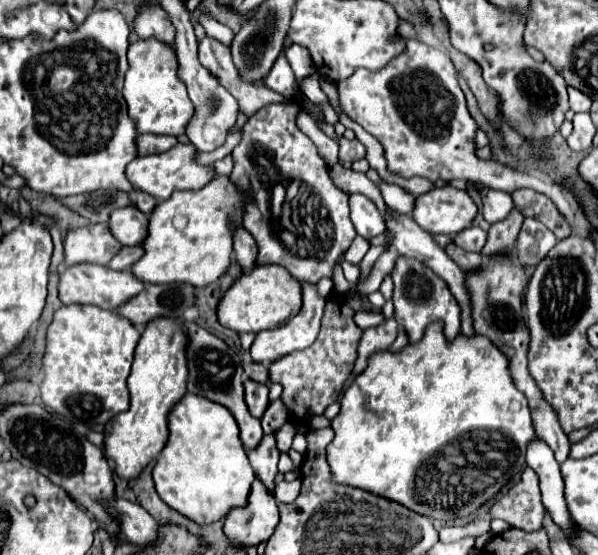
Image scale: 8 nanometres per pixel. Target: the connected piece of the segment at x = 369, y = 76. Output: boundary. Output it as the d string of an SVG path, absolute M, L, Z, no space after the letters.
M406 41L406 51L404 55L400 55L400 59L394 59L394 63L388 63L384 71L376 71L376 73L364 71L364 69L356 71L352 79L338 83L338 93L340 93L340 103L342 103L344 113L382 143L386 159L388 159L388 169L400 177L418 175L430 181L464 179L464 181L484 183L492 189L500 189L506 193L512 193L516 187L530 187L544 195L552 195L552 201L560 199L558 185L550 181L546 183L528 171L512 169L512 167L492 163L492 161L480 161L474 155L474 133L478 127L466 109L466 99L456 79L456 69L450 57L442 53L440 49L428 47L420 41Z

